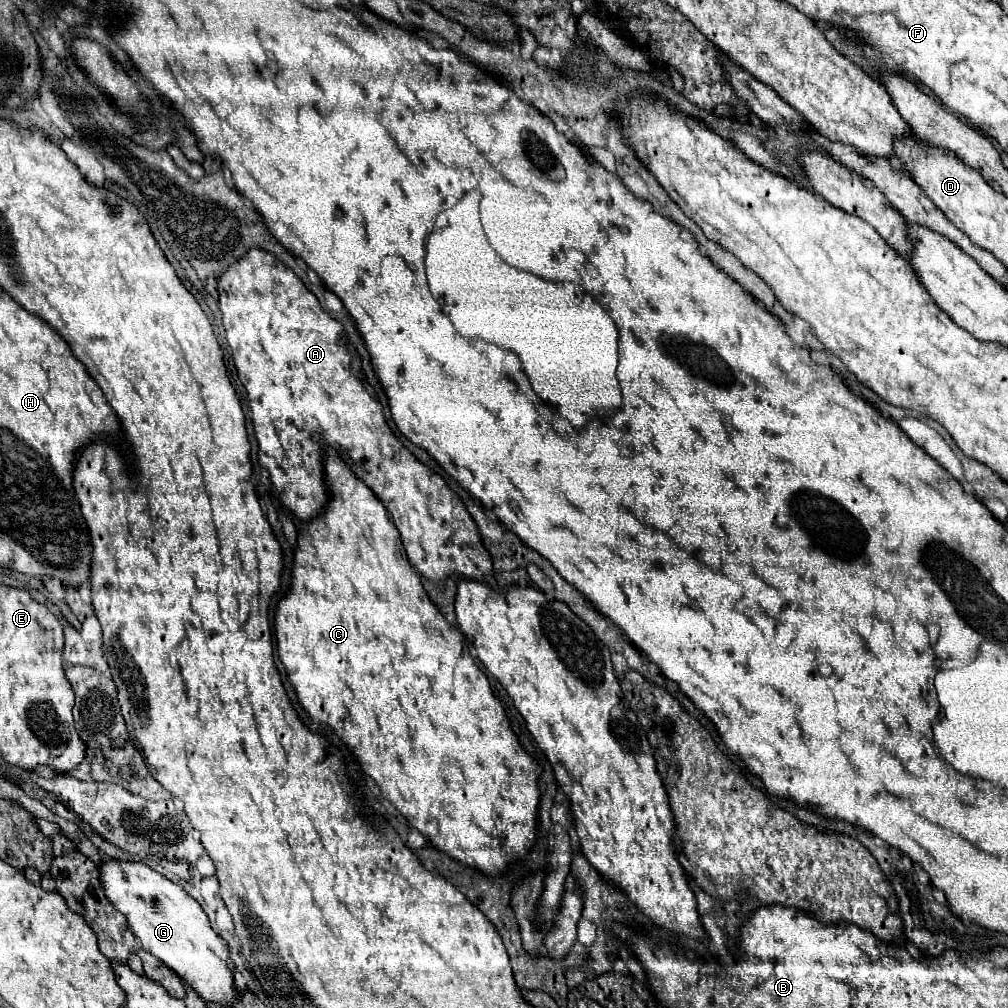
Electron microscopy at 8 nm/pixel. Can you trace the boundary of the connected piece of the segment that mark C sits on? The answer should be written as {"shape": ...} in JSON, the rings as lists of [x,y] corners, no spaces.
{"shape":[[[329,446],[323,448],[323,474],[327,484],[327,502],[323,510],[307,520],[297,524],[297,544],[293,548],[293,570],[291,570],[291,588],[275,606],[275,634],[277,634],[277,652],[281,662],[287,668],[289,682],[293,684],[301,706],[309,712],[311,718],[321,720],[335,728],[337,736],[349,746],[349,750],[357,756],[363,772],[371,776],[379,786],[383,796],[403,814],[413,828],[417,828],[423,836],[431,840],[433,846],[447,852],[449,856],[461,860],[465,866],[473,866],[485,874],[501,874],[513,858],[523,858],[527,848],[531,848],[535,840],[537,826],[537,804],[539,804],[539,788],[537,778],[541,774],[541,766],[527,756],[521,748],[517,736],[513,734],[507,716],[503,712],[501,702],[493,696],[487,676],[475,666],[473,658],[465,650],[465,640],[461,630],[449,624],[439,608],[429,600],[419,574],[409,564],[407,554],[403,550],[399,532],[391,520],[387,508],[375,498],[373,490],[343,462],[339,454],[335,454]]]}

